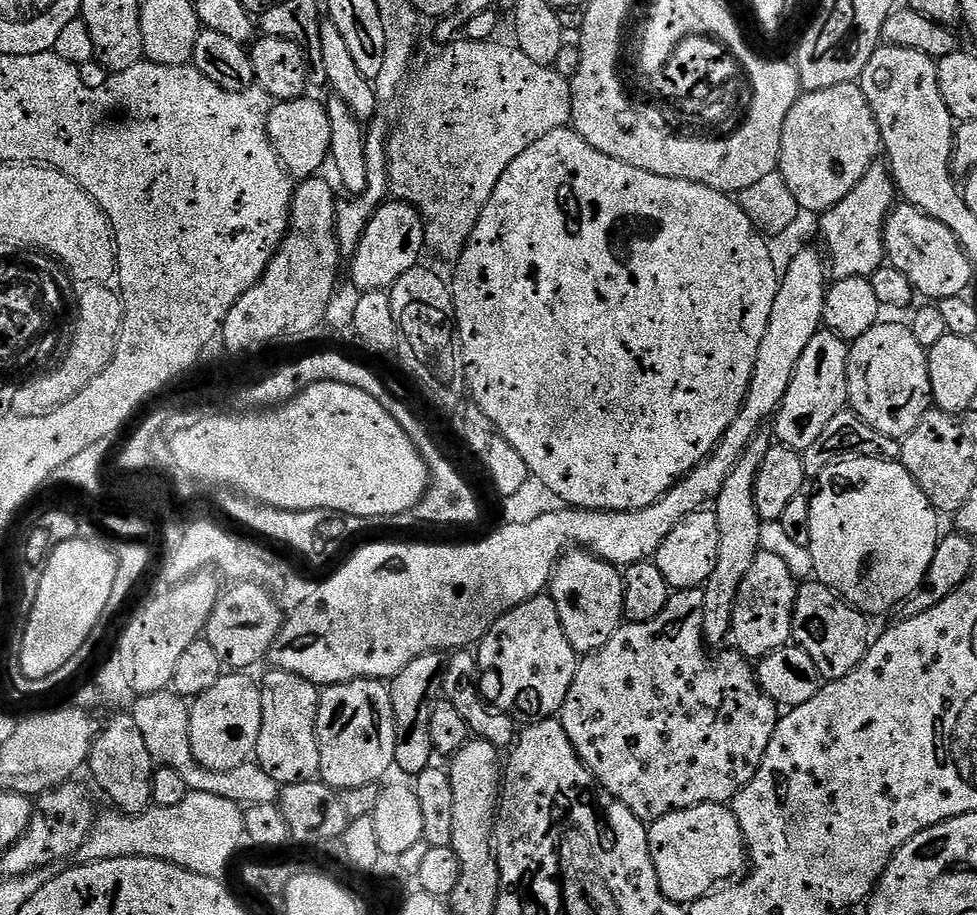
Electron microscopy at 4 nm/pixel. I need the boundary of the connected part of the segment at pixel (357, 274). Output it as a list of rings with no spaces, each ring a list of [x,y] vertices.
[[[395,198],[380,205],[364,228],[355,252],[351,253],[352,280],[361,293],[391,289],[406,274],[406,270],[421,263],[420,251],[425,251],[424,219],[410,204]]]

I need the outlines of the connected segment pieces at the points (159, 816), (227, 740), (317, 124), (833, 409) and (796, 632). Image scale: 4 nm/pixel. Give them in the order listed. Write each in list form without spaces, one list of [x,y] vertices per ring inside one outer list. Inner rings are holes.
[[[199,790],[189,791],[188,796],[182,798],[182,802],[178,802],[174,806],[149,806],[139,814],[121,814],[119,811],[111,810],[105,814],[97,815],[95,825],[91,832],[88,833],[88,839],[85,840],[82,849],[82,856],[85,861],[90,860],[109,860],[110,858],[118,858],[119,856],[149,856],[150,858],[158,858],[159,860],[168,860],[172,864],[182,866],[186,870],[190,870],[194,874],[202,874],[203,876],[211,876],[213,878],[223,877],[223,872],[227,870],[228,863],[232,860],[232,855],[240,848],[240,840],[245,839],[244,835],[244,808],[237,804],[235,800],[231,800],[228,796],[220,796],[216,792],[201,792]]]
[[[240,670],[222,674],[191,701],[188,737],[194,758],[212,772],[239,768],[255,753],[258,730],[262,730],[262,698],[259,683]]]
[[[282,100],[271,105],[268,114],[268,139],[271,140],[280,163],[296,178],[312,178],[330,157],[330,118],[328,109],[316,100]]]
[[[821,330],[810,338],[810,346],[802,350],[802,358],[790,378],[790,386],[775,413],[776,436],[786,448],[807,450],[826,430],[830,418],[845,411],[848,404],[848,350],[849,345],[833,332]]]
[[[812,578],[801,583],[796,590],[792,611],[792,640],[799,648],[806,650],[810,658],[814,658],[814,666],[818,666],[825,681],[837,680],[854,671],[868,652],[868,620],[869,617],[860,609],[837,596],[820,580]]]

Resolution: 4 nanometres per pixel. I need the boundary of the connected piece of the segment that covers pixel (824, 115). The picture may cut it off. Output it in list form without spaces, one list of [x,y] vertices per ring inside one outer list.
[[[859,83],[839,84],[820,92],[808,92],[797,99],[782,130],[778,171],[801,210],[823,214],[850,194],[852,187],[877,163],[879,156],[876,155],[881,152],[880,131]]]

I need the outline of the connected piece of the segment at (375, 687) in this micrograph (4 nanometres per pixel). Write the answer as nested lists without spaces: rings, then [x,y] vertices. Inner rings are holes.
[[[371,678],[343,680],[340,684],[329,684],[321,691],[316,737],[320,743],[319,779],[331,788],[345,790],[376,784],[379,776],[393,767],[396,758],[396,719],[392,709],[392,694],[381,681]]]

